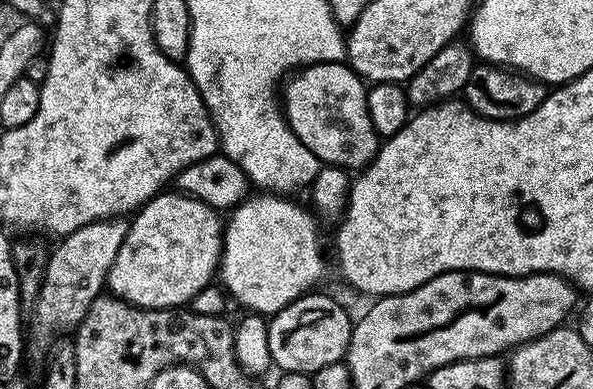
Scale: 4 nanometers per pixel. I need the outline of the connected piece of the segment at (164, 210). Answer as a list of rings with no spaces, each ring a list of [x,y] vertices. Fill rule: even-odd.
[[[162,191],[156,197],[152,197],[147,204],[137,210],[135,216],[129,221],[129,230],[123,239],[123,247],[119,247],[119,255],[115,255],[115,263],[111,263],[111,271],[107,282],[107,289],[112,296],[130,301],[133,305],[138,305],[144,309],[177,309],[185,307],[192,302],[199,291],[203,291],[214,280],[221,263],[221,243],[223,240],[223,217],[218,210],[212,209],[207,203],[203,203],[194,197],[186,197],[180,191]]]

